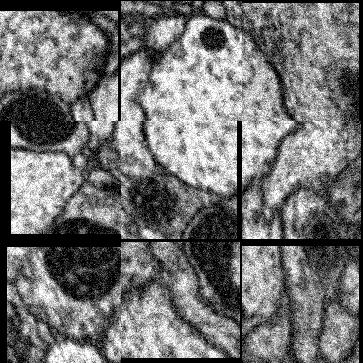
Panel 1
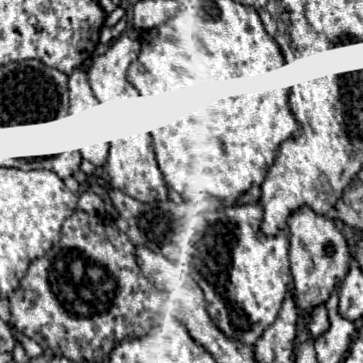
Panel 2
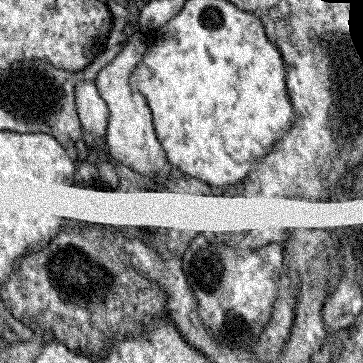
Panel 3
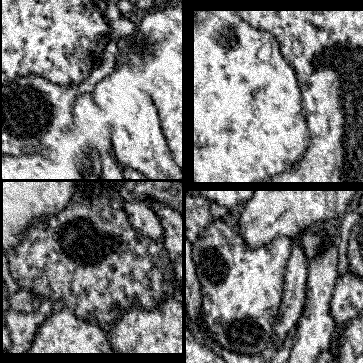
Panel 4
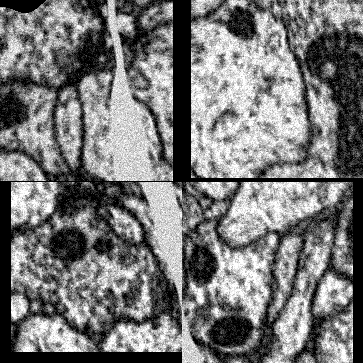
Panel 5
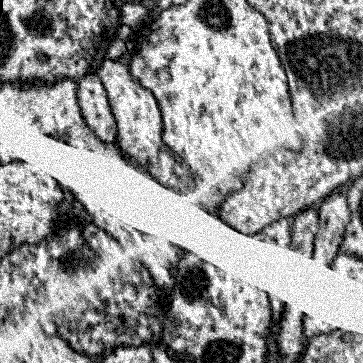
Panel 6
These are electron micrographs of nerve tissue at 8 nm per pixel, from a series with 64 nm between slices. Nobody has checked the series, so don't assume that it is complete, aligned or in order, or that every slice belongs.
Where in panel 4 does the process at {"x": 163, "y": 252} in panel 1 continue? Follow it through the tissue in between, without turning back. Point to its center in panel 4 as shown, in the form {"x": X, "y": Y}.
{"x": 145, "y": 221}

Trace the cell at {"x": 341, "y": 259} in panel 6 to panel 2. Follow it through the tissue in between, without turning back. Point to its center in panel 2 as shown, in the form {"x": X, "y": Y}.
{"x": 356, "y": 295}

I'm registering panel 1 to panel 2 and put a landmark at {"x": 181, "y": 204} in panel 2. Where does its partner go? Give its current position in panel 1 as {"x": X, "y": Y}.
{"x": 175, "y": 184}

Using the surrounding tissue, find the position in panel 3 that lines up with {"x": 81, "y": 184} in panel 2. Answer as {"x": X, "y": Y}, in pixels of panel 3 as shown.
{"x": 80, "y": 152}

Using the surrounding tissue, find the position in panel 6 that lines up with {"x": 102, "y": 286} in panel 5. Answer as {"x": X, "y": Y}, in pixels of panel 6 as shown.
{"x": 101, "y": 306}

